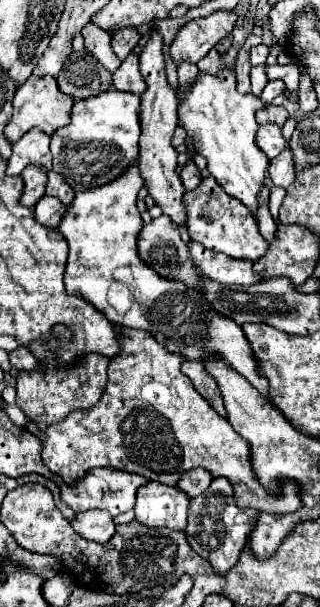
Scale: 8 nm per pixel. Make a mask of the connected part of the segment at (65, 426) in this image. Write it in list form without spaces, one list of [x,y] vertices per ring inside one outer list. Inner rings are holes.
[[[120,329],[120,347],[122,347],[122,353],[120,353],[120,357],[116,357],[116,359],[112,359],[110,361],[110,367],[108,367],[108,383],[106,383],[106,389],[104,389],[104,393],[102,393],[102,399],[92,407],[92,409],[86,409],[86,411],[82,411],[82,409],[76,409],[76,411],[72,411],[64,421],[60,421],[60,423],[52,423],[46,431],[40,431],[38,429],[38,425],[36,423],[28,423],[28,431],[32,433],[32,435],[36,435],[40,441],[42,441],[42,461],[44,461],[44,465],[54,473],[54,475],[58,475],[58,477],[62,477],[64,479],[64,483],[68,483],[68,485],[72,485],[72,481],[76,481],[76,479],[80,479],[80,477],[84,477],[84,473],[88,471],[88,469],[92,469],[92,467],[114,467],[114,469],[120,469],[120,471],[128,471],[128,473],[136,473],[136,475],[142,475],[142,477],[146,477],[146,479],[150,479],[150,481],[160,481],[160,483],[168,483],[168,485],[176,485],[176,481],[180,479],[180,475],[182,473],[186,473],[186,471],[190,471],[190,469],[196,469],[196,467],[202,467],[202,469],[206,469],[212,477],[226,477],[230,483],[232,483],[232,487],[234,487],[234,499],[236,499],[236,505],[238,507],[242,507],[242,509],[246,509],[246,507],[252,507],[252,509],[258,509],[260,513],[274,513],[274,515],[286,515],[286,513],[294,513],[294,511],[298,511],[300,507],[302,507],[302,499],[300,499],[300,487],[298,487],[298,483],[296,481],[292,481],[292,479],[288,479],[288,481],[282,481],[282,485],[280,485],[280,493],[272,493],[272,491],[268,491],[268,489],[264,489],[260,483],[258,483],[258,477],[256,477],[256,473],[254,473],[254,469],[252,469],[252,453],[250,453],[250,445],[248,445],[248,441],[244,441],[234,429],[232,429],[232,425],[228,423],[228,419],[226,417],[220,417],[206,401],[204,401],[204,397],[194,389],[194,385],[192,385],[192,381],[180,371],[180,367],[182,367],[182,363],[186,361],[180,353],[170,353],[168,349],[164,349],[160,343],[156,343],[154,341],[154,337],[150,335],[150,333],[144,333],[142,329]]]

